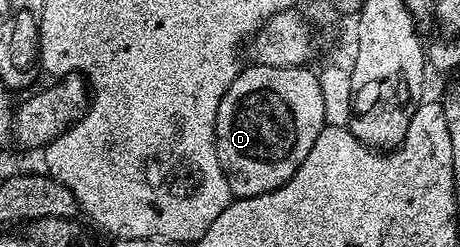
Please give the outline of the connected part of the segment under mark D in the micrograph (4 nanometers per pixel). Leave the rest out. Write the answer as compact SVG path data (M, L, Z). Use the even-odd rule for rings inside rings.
M254 63L240 68L237 79L231 80L229 91L225 91L225 95L219 104L217 111L217 119L215 120L215 146L217 147L217 159L221 163L221 171L223 172L223 180L229 183L232 198L256 197L262 193L268 193L274 189L279 189L287 182L290 177L297 171L297 167L301 167L301 163L305 163L305 155L309 155L309 151L313 151L313 143L317 143L317 135L321 135L321 131L327 125L325 119L325 102L321 96L321 83L318 76L314 72L310 73L310 68L296 67L286 69L285 67L265 67Z

